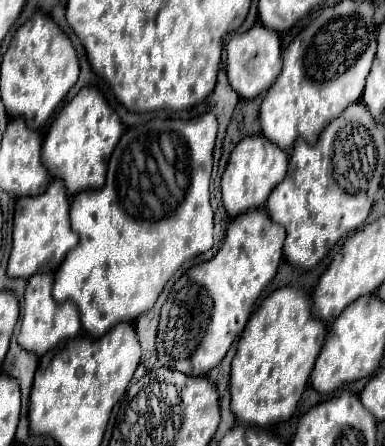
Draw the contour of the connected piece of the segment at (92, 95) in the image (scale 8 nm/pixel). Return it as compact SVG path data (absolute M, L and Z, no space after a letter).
M83 87L55 117L43 143L43 165L65 183L69 195L87 189L101 189L107 173L107 161L123 135L119 115L107 105L97 87Z

